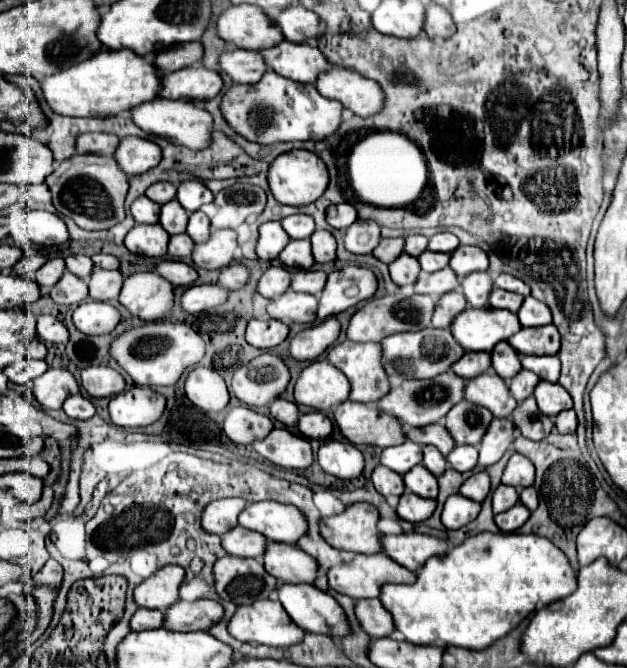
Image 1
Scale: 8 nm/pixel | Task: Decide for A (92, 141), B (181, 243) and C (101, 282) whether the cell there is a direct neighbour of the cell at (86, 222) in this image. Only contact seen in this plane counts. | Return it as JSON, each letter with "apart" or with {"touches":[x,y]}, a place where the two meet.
{"A":{"touches":[98,154]},"B":"apart","C":"apart"}

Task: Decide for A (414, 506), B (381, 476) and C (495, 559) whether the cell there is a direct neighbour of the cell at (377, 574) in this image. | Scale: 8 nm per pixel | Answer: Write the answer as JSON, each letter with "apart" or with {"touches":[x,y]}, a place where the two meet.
{"A":"apart","B":"apart","C":{"touches":[396,583]}}

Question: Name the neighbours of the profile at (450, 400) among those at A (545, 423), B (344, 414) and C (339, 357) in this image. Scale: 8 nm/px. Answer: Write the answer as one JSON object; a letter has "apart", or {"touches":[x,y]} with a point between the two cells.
{"A":"apart","B":{"touches":[389,415]},"C":{"touches":[382,396]}}

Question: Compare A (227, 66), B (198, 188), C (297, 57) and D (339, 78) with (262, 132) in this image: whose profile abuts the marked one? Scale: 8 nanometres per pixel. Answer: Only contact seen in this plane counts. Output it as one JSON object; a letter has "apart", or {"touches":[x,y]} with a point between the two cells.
{"A":{"touches":[251,83]},"B":"apart","C":{"touches":[288,78]},"D":{"touches":[327,97]}}

